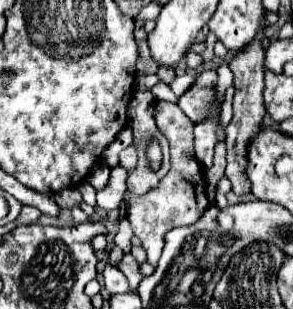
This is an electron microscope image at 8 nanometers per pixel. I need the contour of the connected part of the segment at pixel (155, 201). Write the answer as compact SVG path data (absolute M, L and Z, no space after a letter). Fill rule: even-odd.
M164 101L156 103L154 121L160 133L170 143L170 163L172 165L170 165L170 171L158 181L154 189L150 189L144 195L130 195L128 215L126 215L126 219L132 225L134 235L140 239L148 255L150 265L156 265L160 259L160 253L164 247L164 233L174 227L194 223L202 215L202 211L206 211L206 207L210 205L206 197L206 181L202 177L204 169L194 149L194 133L192 133L194 125L190 123L190 119L186 119L186 115L180 111L176 103L164 103Z

